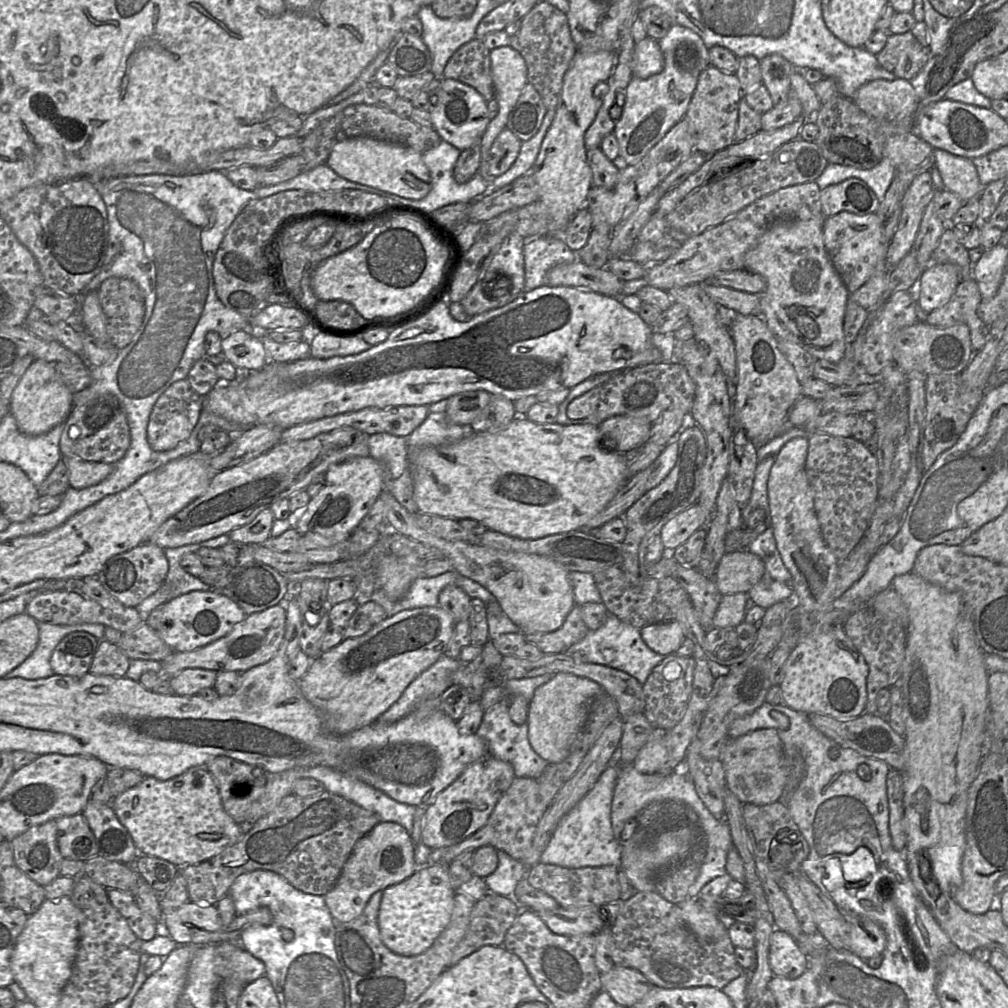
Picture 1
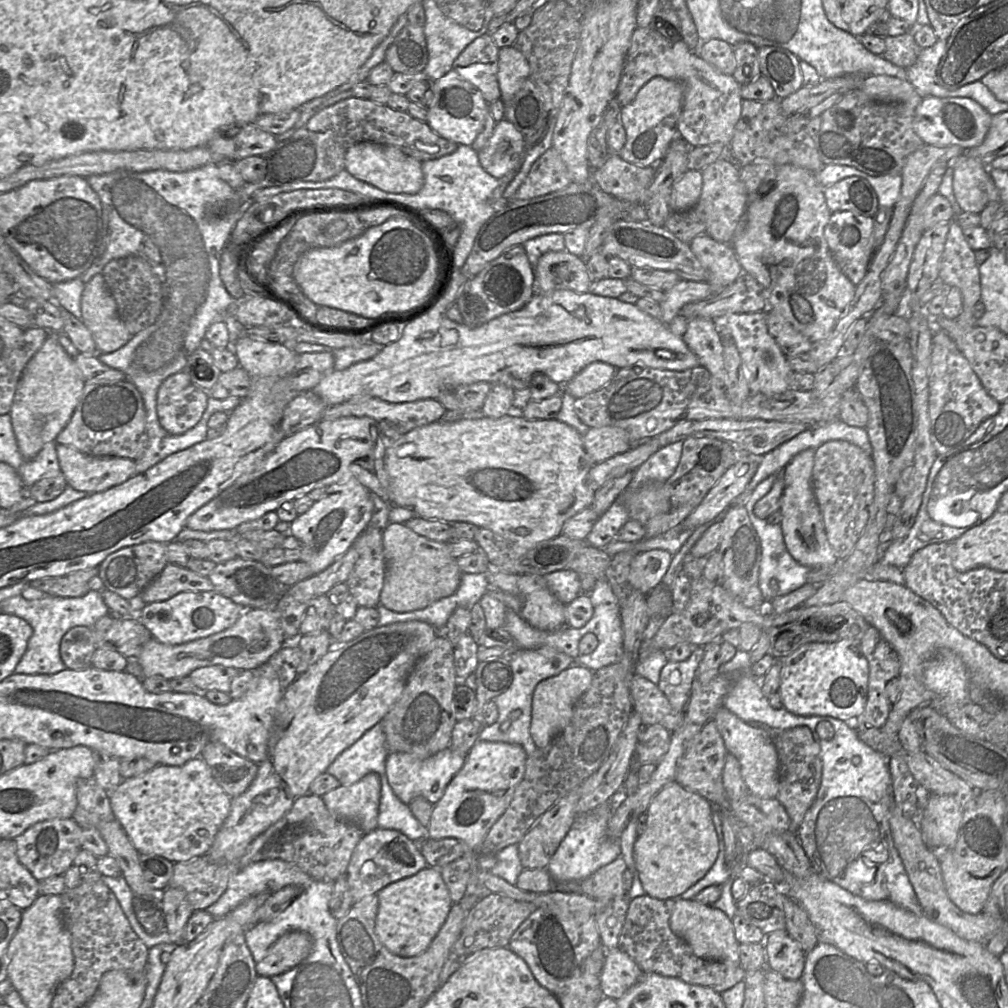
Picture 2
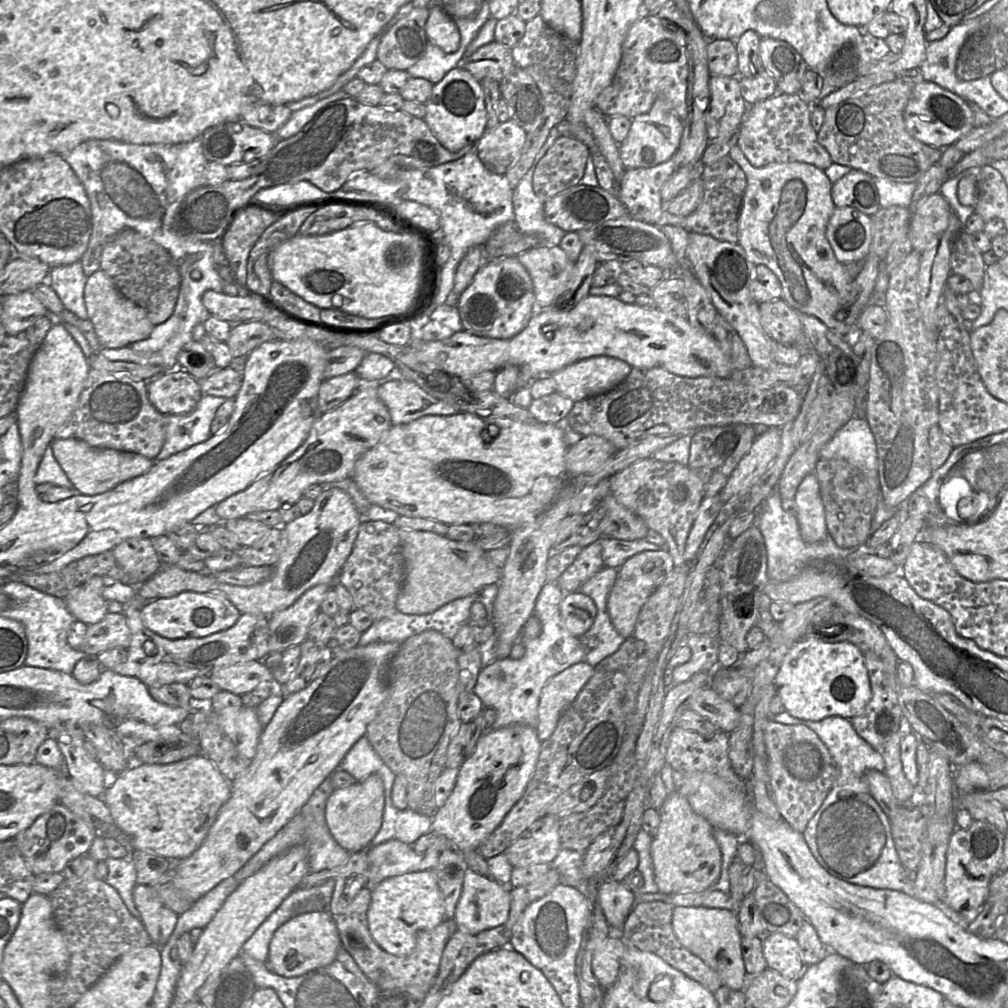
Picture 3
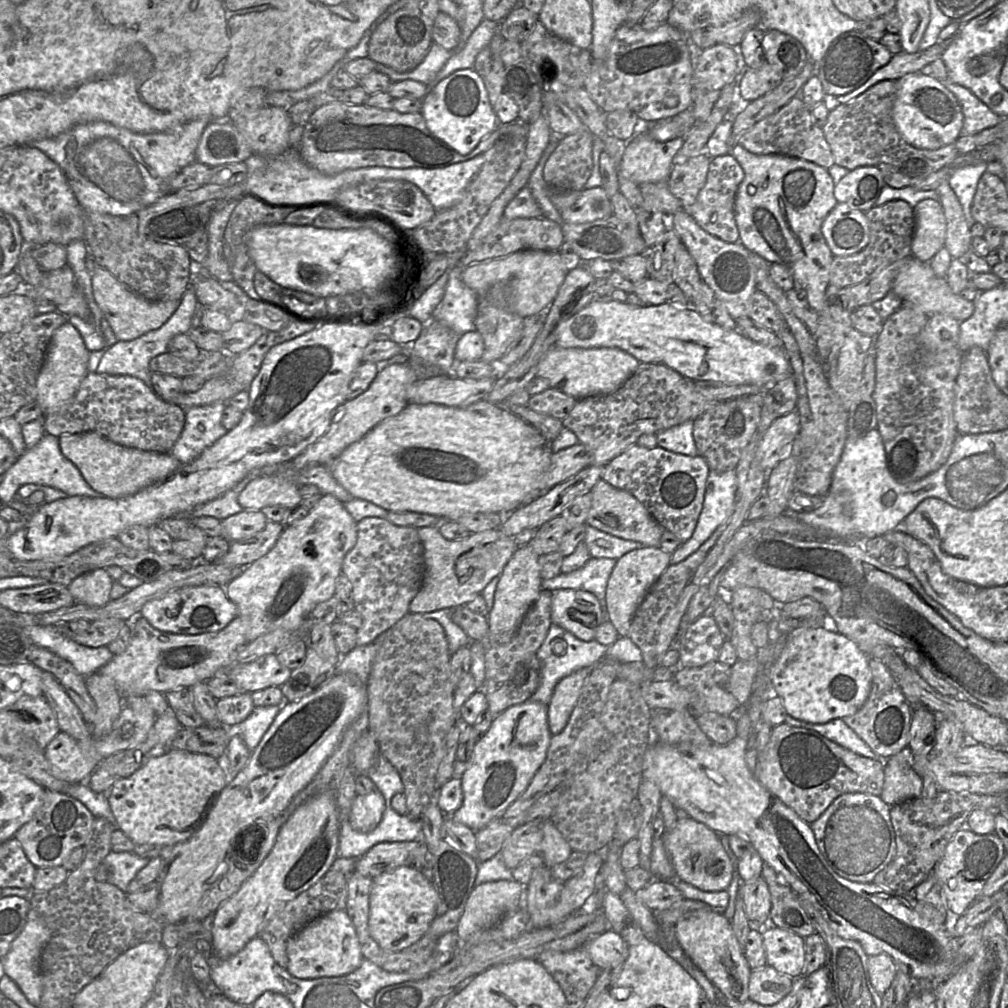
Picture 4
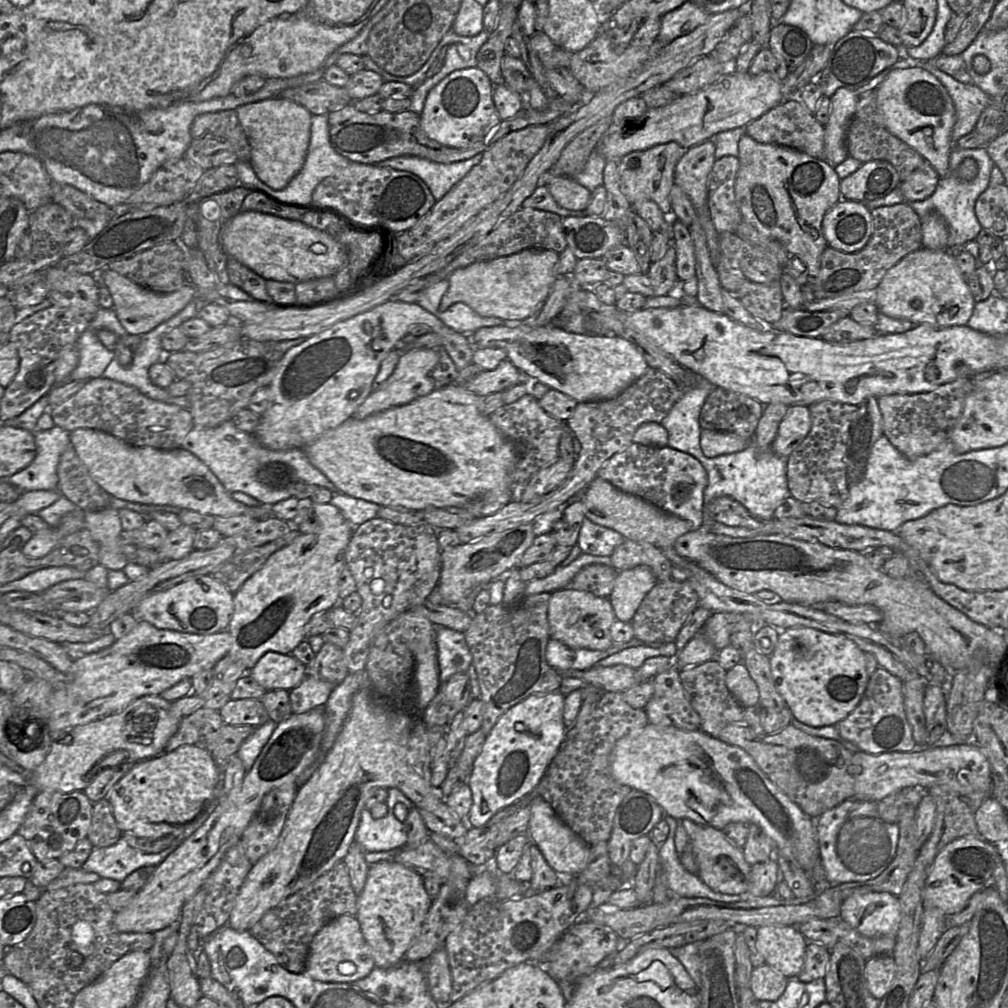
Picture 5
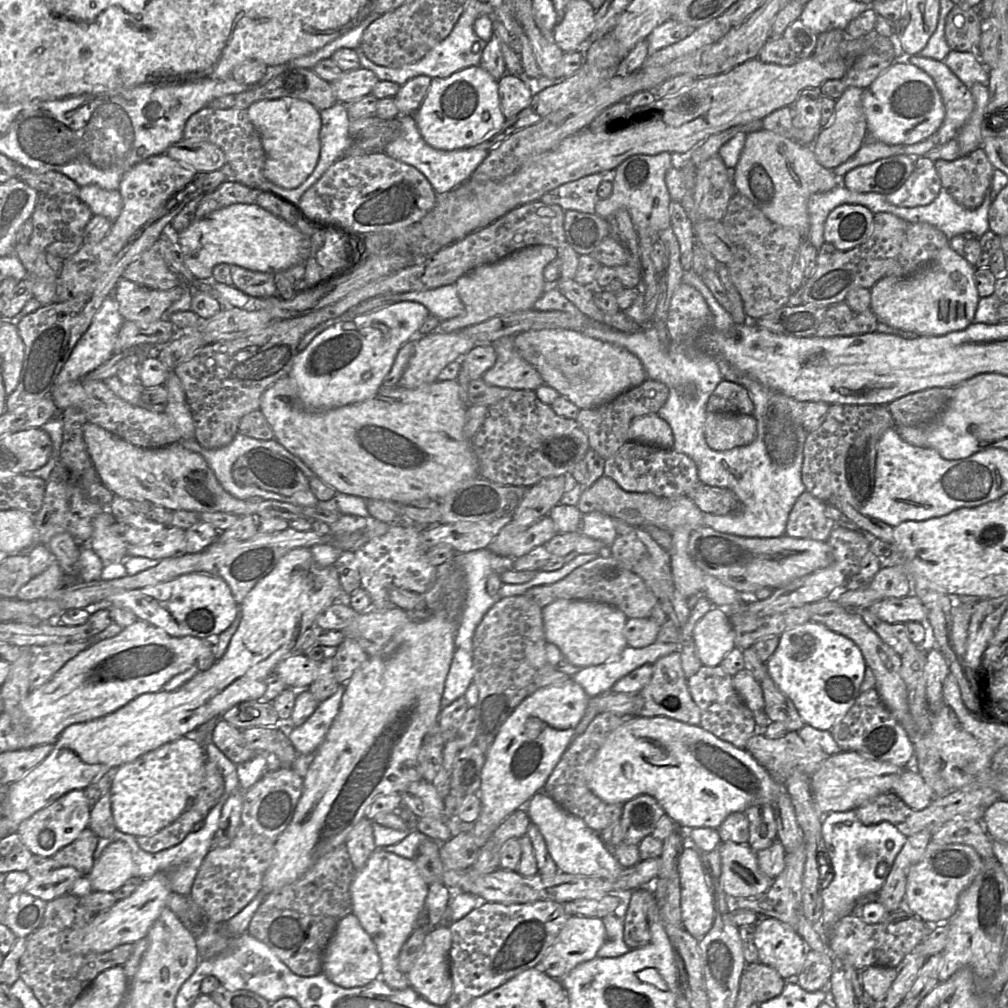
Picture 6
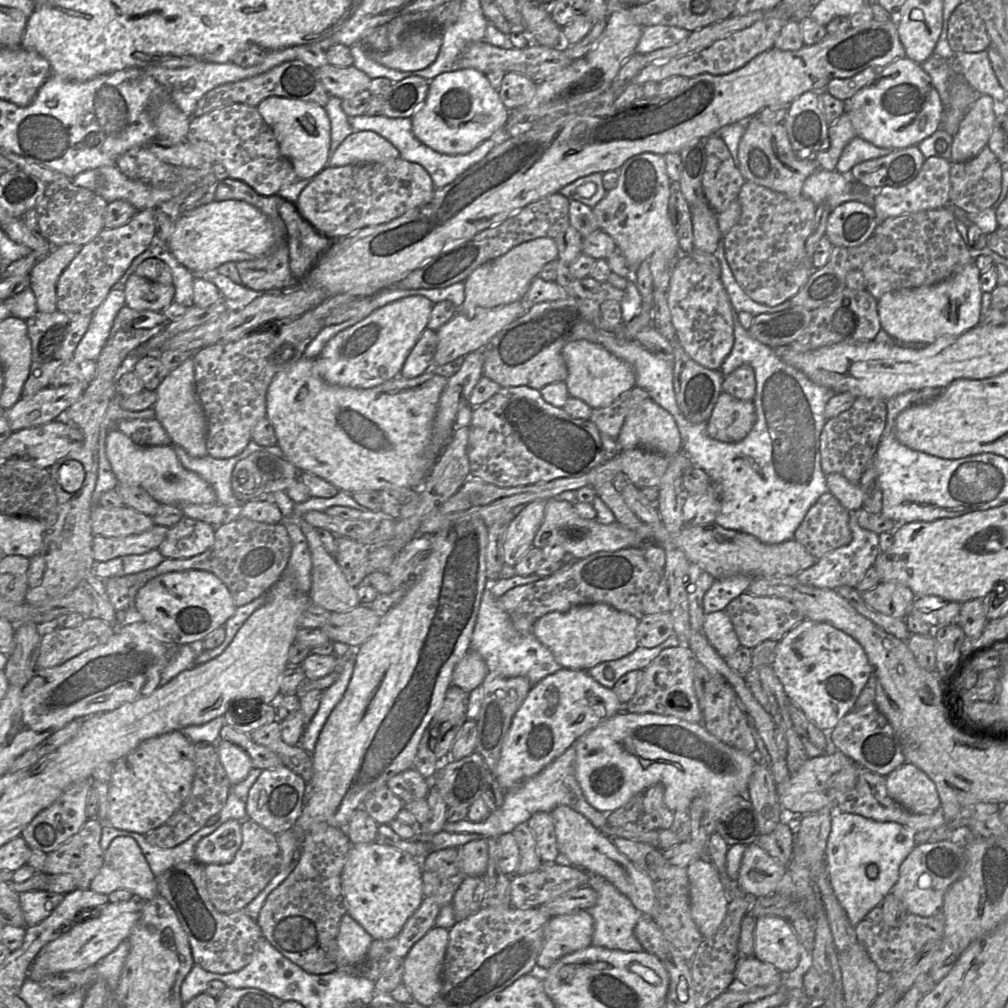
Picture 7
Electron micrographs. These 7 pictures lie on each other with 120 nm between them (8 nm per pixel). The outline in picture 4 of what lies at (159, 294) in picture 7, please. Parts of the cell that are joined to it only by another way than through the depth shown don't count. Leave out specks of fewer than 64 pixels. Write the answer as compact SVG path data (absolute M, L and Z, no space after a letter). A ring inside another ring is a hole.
M100 266L96 267L91 277L94 299L119 341L133 340L161 327L180 305L180 300L147 300Z

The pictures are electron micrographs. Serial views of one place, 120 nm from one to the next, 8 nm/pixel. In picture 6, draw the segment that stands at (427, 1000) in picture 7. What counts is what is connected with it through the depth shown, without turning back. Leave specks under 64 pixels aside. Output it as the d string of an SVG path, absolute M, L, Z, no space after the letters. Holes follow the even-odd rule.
M448 925L435 927L425 937L419 955L407 973L410 986L425 1000L437 1006L446 1006L452 994L450 948Z

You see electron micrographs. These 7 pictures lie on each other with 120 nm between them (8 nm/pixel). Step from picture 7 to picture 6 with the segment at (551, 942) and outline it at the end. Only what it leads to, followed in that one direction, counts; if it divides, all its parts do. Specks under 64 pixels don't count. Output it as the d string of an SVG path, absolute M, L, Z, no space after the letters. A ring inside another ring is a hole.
M570 915L554 944L535 967L561 980L577 965L597 957L605 937L601 918Z

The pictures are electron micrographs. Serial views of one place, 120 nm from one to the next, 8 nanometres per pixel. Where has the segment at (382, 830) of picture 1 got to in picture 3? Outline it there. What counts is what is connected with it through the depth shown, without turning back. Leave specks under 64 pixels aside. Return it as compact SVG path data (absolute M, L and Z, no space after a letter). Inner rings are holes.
M388 840L367 849L368 856L368 880L365 887L373 889L386 878L409 872L431 870L436 865L441 852L429 849L425 853L416 853L411 845L399 840Z

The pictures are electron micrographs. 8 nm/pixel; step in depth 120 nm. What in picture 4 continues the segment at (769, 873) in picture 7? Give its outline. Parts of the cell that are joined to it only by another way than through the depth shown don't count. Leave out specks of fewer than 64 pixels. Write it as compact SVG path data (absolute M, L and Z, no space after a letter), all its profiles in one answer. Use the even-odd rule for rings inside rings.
M691 817L678 819L675 827L661 838L676 876L703 891L727 890L735 870L719 835L704 823Z

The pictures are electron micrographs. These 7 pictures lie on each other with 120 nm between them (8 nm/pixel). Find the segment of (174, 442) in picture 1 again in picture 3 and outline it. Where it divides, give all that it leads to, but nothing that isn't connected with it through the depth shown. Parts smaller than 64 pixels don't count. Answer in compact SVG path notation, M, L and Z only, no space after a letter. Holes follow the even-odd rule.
M176 367L147 381L152 405L165 414L188 414L194 410L203 393L199 380Z

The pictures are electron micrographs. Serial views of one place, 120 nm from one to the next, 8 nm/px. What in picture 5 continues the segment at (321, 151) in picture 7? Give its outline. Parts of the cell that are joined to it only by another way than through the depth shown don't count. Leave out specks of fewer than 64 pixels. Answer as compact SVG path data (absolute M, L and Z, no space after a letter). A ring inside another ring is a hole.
M281 97L248 103L236 108L236 112L250 144L250 163L256 175L272 189L284 189L304 165L312 114L300 104Z

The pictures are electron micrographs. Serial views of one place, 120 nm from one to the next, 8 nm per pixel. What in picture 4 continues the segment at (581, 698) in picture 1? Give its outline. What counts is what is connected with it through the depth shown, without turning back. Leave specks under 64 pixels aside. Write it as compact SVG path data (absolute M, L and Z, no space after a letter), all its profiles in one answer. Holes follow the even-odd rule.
M588 667L579 669L556 684L548 703L548 725L552 735L560 733L567 725L591 670Z

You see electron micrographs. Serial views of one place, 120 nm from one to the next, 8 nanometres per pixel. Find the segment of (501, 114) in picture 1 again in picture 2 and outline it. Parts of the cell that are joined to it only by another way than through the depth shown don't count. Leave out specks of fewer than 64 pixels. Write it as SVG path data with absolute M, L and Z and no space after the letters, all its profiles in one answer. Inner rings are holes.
M514 46L499 49L498 82L501 100L509 103L523 82L530 77L530 66L521 51Z

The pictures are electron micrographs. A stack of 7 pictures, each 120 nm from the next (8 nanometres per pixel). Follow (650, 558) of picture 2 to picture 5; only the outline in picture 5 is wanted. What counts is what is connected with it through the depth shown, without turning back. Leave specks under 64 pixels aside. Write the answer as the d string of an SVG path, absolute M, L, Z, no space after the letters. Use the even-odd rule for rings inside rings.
M645 565L618 572L608 598L616 619L631 622L642 600L657 581L652 570Z

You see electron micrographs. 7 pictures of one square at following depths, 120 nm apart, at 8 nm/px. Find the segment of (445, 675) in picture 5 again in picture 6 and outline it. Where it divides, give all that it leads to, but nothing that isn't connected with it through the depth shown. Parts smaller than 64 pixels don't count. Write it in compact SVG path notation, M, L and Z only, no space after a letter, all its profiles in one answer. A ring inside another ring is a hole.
M456 647L449 672L447 674L441 699L441 709L448 706L461 696L474 679L474 664L472 654Z

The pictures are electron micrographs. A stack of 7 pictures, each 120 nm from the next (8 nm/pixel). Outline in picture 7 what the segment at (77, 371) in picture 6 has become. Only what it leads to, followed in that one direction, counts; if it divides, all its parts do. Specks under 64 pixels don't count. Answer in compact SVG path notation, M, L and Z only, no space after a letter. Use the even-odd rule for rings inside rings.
M112 289L93 312L87 331L78 343L72 358L76 361L96 361L110 335L115 317L125 306L123 290Z

